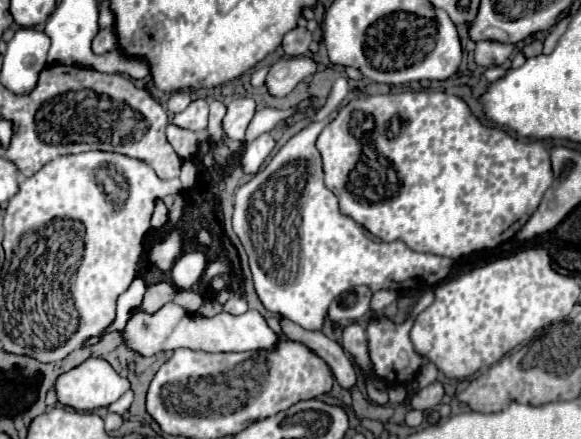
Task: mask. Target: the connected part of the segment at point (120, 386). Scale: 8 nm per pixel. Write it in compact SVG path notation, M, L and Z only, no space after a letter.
M87 358L85 362L81 362L79 366L71 368L69 372L61 374L55 384L53 384L55 392L57 392L57 402L63 406L71 406L77 412L83 410L95 410L101 406L109 406L111 402L119 400L127 390L129 390L129 380L121 378L107 360L103 358Z

